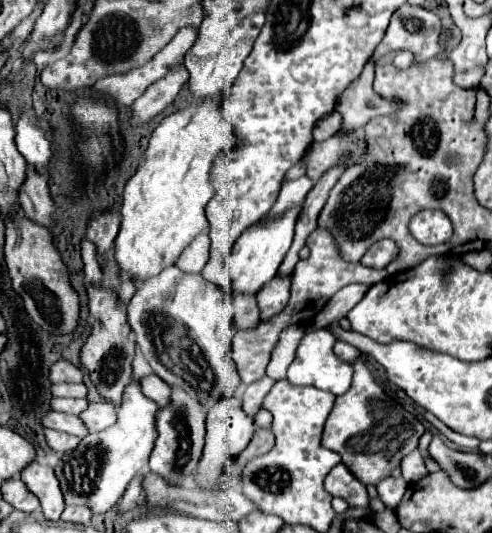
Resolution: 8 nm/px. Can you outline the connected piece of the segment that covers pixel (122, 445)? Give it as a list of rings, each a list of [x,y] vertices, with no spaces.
[[[133,375],[131,383],[123,391],[123,403],[117,413],[117,423],[105,431],[89,433],[87,437],[81,439],[81,443],[73,451],[67,451],[61,457],[61,461],[57,465],[57,479],[61,483],[61,491],[65,495],[67,505],[85,505],[93,513],[107,513],[109,509],[113,509],[117,505],[117,501],[125,493],[127,485],[131,483],[131,479],[147,465],[149,455],[155,447],[155,441],[159,435],[157,433],[157,411],[159,411],[159,405],[141,393],[141,377]]]

